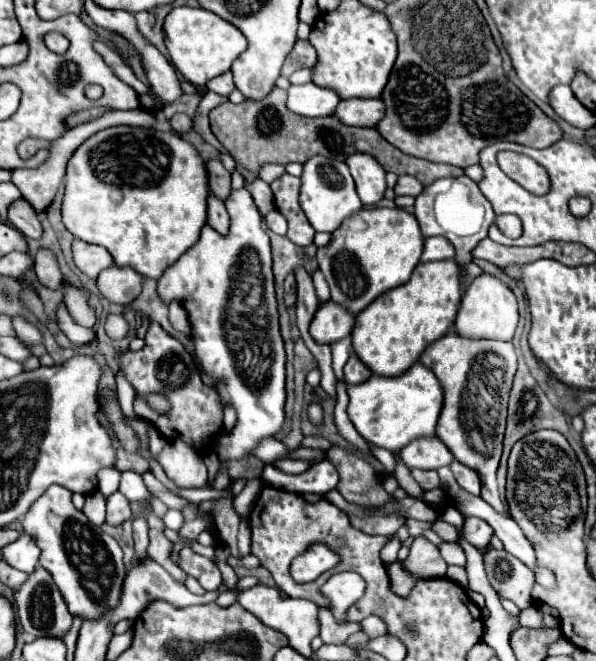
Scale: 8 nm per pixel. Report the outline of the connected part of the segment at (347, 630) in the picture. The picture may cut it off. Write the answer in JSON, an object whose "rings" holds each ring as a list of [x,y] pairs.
{"rings":[[[321,608],[321,638],[325,644],[345,644],[347,638],[355,632],[361,630],[359,622],[347,622],[347,624],[337,624],[333,614],[327,608]]]}

